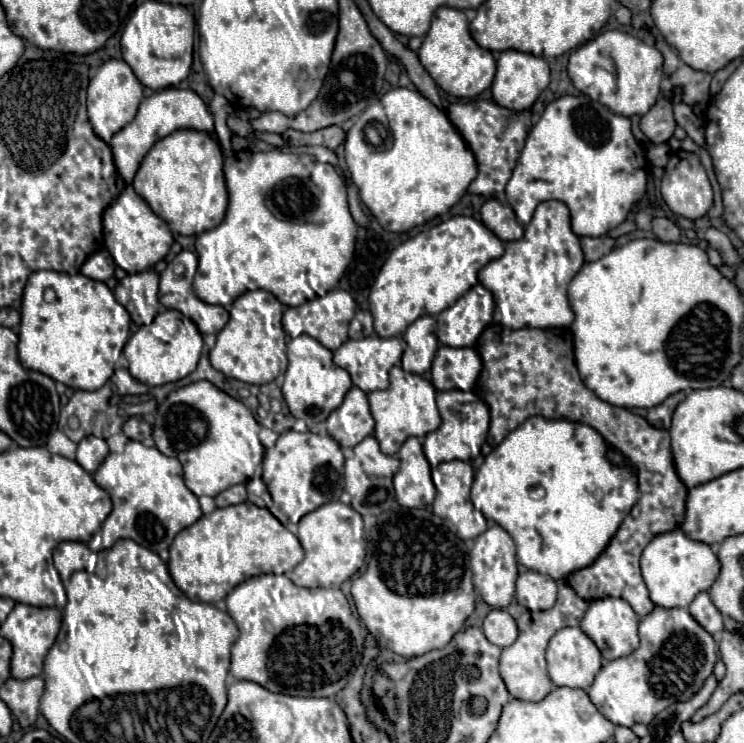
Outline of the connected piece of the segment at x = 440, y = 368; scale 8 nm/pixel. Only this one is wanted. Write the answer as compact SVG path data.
M439 346L433 366L431 382L441 390L469 391L475 388L481 360L473 348L447 348Z

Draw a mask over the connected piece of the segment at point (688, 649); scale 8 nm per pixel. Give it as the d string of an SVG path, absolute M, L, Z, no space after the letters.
M655 608L651 614L647 614L639 622L639 638L641 644L635 652L629 656L611 660L603 664L599 674L595 676L589 698L595 704L595 708L613 724L617 726L633 726L633 724L649 724L659 712L663 712L667 706L675 702L687 702L693 694L697 694L703 686L703 682L713 674L713 666L719 660L717 644L713 636L701 628L701 624L685 610L685 608Z

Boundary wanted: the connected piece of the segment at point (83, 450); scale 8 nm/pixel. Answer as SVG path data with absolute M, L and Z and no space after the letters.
M87 436L77 444L77 462L91 474L99 468L99 464L105 460L107 454L109 454L109 448L103 438Z

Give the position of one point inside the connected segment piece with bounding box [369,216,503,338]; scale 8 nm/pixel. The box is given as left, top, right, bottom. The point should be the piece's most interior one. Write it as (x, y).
(425, 275)

